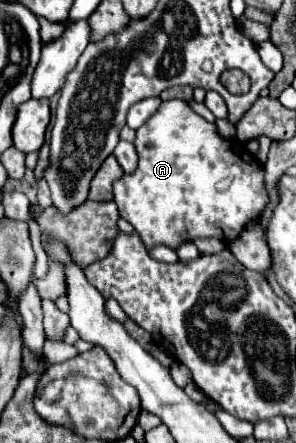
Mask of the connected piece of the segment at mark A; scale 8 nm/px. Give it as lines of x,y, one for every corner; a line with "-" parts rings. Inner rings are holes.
168,100
168,104
162,104
160,110
140,130
136,130
134,146
140,156
138,168
114,182
114,202
120,218
134,226
146,248
156,244
178,248
182,242
210,236
230,242
250,220
258,218
268,204
268,194
264,190
264,168
260,162
248,150
244,152
240,142
222,138
216,124
206,122
184,100

